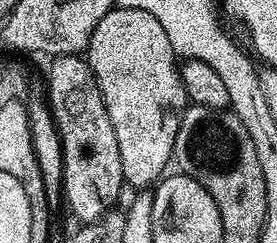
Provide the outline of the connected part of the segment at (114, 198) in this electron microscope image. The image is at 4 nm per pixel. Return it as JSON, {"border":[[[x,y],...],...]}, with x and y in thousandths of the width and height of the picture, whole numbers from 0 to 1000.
{"border":[[[209,222],[184,243],[188,255],[173,272],[173,305],[166,300],[166,350],[173,362],[173,432],[188,444],[188,473],[202,498],[202,523],[217,547],[224,576],[224,626],[231,630],[231,807],[227,827],[245,831],[245,848],[260,860],[260,881],[278,897],[278,918],[347,914],[372,881],[390,877],[433,827],[433,778],[451,749],[448,712],[440,708],[440,642],[426,642],[426,576],[412,560],[412,510],[397,510],[397,477],[383,461],[383,428],[368,412],[368,379],[354,362],[354,329],[339,313],[339,296],[325,280],[314,235],[282,222]]]}

